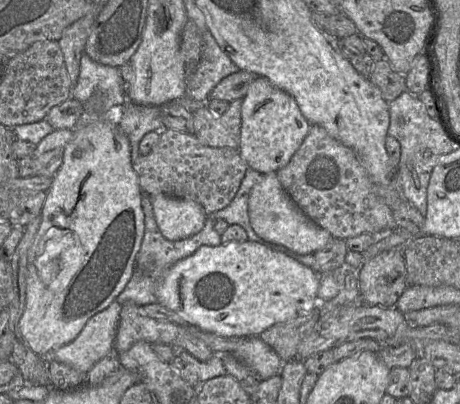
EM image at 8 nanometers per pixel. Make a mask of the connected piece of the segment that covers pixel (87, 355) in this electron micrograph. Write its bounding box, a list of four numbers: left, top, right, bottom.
[49,300,121,373]

